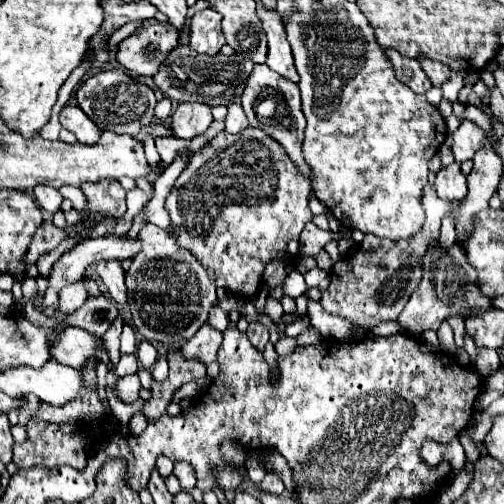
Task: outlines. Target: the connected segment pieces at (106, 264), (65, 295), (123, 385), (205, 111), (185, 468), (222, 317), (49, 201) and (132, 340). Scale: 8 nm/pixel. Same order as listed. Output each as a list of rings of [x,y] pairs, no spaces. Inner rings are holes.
[[[99,261],[95,263],[97,273],[101,281],[107,285],[107,291],[113,301],[125,303],[127,301],[127,289],[125,289],[125,271],[119,261]]]
[[[81,281],[75,285],[69,285],[65,289],[61,289],[59,293],[59,303],[57,303],[57,313],[73,313],[75,309],[79,309],[87,299],[87,291],[85,287],[81,287]]]
[[[137,373],[125,375],[125,377],[119,377],[119,381],[111,387],[111,391],[117,395],[119,401],[123,401],[125,405],[129,405],[129,403],[133,403],[139,397],[141,381],[139,381]]]
[[[179,103],[171,115],[171,131],[179,139],[193,139],[213,123],[211,107],[205,103]]]
[[[175,461],[173,463],[173,475],[181,481],[181,487],[187,491],[195,487],[195,469],[187,461]]]
[[[213,307],[211,313],[209,313],[209,319],[207,319],[207,325],[209,325],[209,323],[211,323],[215,329],[225,331],[227,325],[229,325],[229,315],[227,315],[227,311],[223,311],[223,309],[219,309],[219,307]]]
[[[41,185],[41,187],[35,187],[33,193],[35,193],[35,199],[37,199],[37,203],[41,205],[43,211],[47,211],[47,213],[57,213],[57,211],[61,209],[63,197],[61,197],[61,193],[59,193],[57,189]]]
[[[123,325],[123,333],[121,333],[121,353],[135,353],[137,351],[137,337],[135,337],[135,329],[131,325]]]

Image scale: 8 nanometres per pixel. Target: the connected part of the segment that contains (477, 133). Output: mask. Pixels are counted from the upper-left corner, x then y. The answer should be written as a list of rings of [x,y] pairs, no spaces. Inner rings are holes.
[[[461,121],[459,129],[453,133],[453,155],[455,161],[467,161],[473,159],[473,155],[481,149],[485,139],[485,131],[481,131],[481,127],[477,127],[471,121]]]

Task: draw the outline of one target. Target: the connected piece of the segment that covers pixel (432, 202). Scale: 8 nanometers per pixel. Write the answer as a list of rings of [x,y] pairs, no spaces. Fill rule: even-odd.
[[[433,185],[423,189],[421,197],[425,209],[425,223],[423,229],[417,231],[411,239],[391,241],[379,239],[375,235],[365,235],[365,239],[357,245],[359,249],[341,261],[335,263],[331,273],[331,285],[321,295],[321,306],[329,313],[347,319],[355,329],[359,327],[377,327],[385,321],[395,321],[397,315],[403,311],[405,303],[409,301],[411,293],[417,289],[423,277],[423,257],[433,247],[433,241],[439,237],[441,221],[451,211],[451,201],[437,197]]]

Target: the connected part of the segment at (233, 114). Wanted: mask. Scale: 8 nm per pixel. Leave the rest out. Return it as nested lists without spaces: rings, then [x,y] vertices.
[[[231,103],[227,109],[229,109],[229,113],[227,113],[227,131],[229,133],[239,133],[239,131],[243,131],[243,129],[249,127],[247,117],[245,117],[241,105]]]

